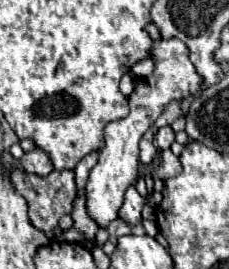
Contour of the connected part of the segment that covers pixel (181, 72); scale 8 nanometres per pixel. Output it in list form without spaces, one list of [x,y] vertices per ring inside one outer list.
[[[171,38],[153,42],[151,56],[155,58],[155,72],[149,78],[137,80],[135,92],[129,96],[129,116],[105,126],[105,146],[99,154],[99,162],[89,172],[89,180],[85,184],[87,214],[99,228],[107,228],[119,216],[125,190],[137,180],[139,140],[143,132],[149,130],[151,122],[159,118],[159,114],[171,100],[183,100],[189,94],[197,94],[201,90],[201,78],[195,72],[195,66],[189,60],[189,52],[181,40]]]

